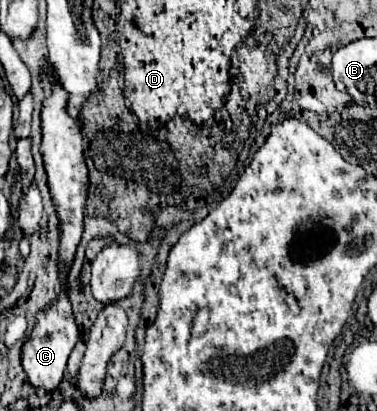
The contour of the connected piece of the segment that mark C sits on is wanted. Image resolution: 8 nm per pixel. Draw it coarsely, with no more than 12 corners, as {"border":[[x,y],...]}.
{"border":[[66,291],[22,347],[32,387],[60,385],[80,331]]}

